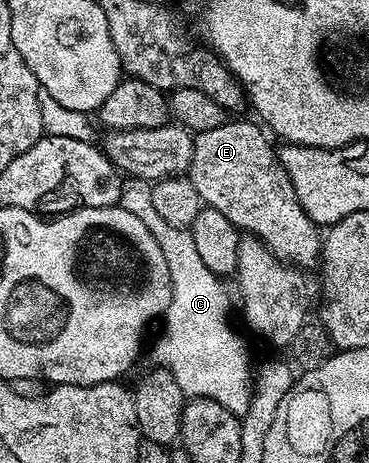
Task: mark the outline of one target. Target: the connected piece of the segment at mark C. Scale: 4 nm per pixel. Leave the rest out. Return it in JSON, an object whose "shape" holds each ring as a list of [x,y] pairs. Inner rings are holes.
{"shape":[[[126,178],[121,185],[119,206],[147,225],[151,237],[159,241],[159,249],[163,249],[167,270],[171,273],[171,305],[167,305],[160,324],[161,336],[153,347],[153,359],[157,362],[154,364],[169,371],[189,399],[217,401],[223,409],[231,409],[231,413],[242,417],[251,405],[255,367],[249,364],[244,341],[229,324],[231,308],[224,282],[203,265],[188,229],[167,225],[167,221],[159,217],[151,201],[150,180]]]}

